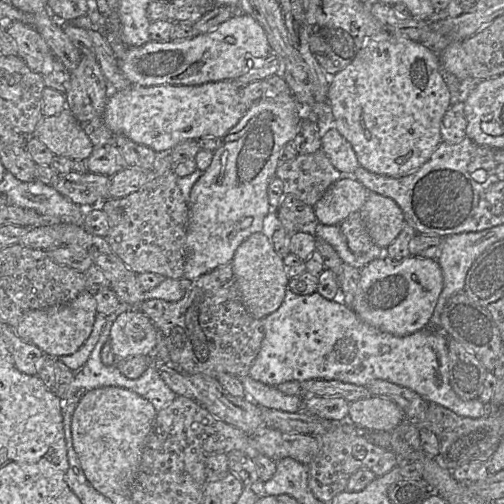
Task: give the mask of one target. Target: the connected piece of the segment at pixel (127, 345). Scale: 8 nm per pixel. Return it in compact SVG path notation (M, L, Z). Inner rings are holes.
M139 307L131 308L120 314L112 324L109 342L118 358L146 356L158 343L158 330Z

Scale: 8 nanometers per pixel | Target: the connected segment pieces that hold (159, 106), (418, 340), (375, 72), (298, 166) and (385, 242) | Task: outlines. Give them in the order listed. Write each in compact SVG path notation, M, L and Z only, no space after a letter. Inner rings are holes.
M236 80L201 85L131 85L109 96L104 121L113 135L124 135L155 152L171 151L184 140L222 138L244 116L247 108Z
M289 287L286 289L284 300L281 306L270 315L262 319L264 325L264 338L261 344L260 351L250 368L249 375L253 380L261 382L263 384L277 387L278 385L289 381L307 381L307 380L338 380L344 383L355 384L358 386L367 387L367 385L375 379L382 379L394 383L399 386L407 387L429 403L435 403L441 405L455 414L462 417L480 418L488 416L488 405L483 404L479 399L463 400L452 389L449 380L449 351L448 351L448 336L443 332L436 332L423 328L417 332L414 332L406 336L396 336L387 332L382 332L367 323L363 322L355 313L355 311L348 307L341 300L341 289L339 300L327 300L319 294L318 291L310 295L298 295L294 293Z
M381 33L368 38L353 62L344 70L330 77L328 103L332 111L332 126L351 144L359 165L374 174L400 178L417 171L442 142L441 123L446 111L451 106L451 94L445 82L444 72L437 53L423 44L402 35Z
M320 148L311 154L300 154L286 162L279 162L276 177L284 185L285 194L292 194L314 208L326 190L342 174Z
M369 192L360 215L373 243L382 249L393 243L407 225L397 203L374 192Z

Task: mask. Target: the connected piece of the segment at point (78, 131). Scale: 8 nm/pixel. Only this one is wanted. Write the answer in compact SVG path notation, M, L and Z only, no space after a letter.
M67 107L59 114L43 117L31 136L45 144L55 156L72 160L87 159L94 148Z

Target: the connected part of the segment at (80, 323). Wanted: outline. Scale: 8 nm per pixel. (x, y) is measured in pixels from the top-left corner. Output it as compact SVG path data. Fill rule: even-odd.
M85 290L66 304L27 312L13 329L22 340L36 345L45 357L66 356L79 350L88 339L97 313L94 294Z

